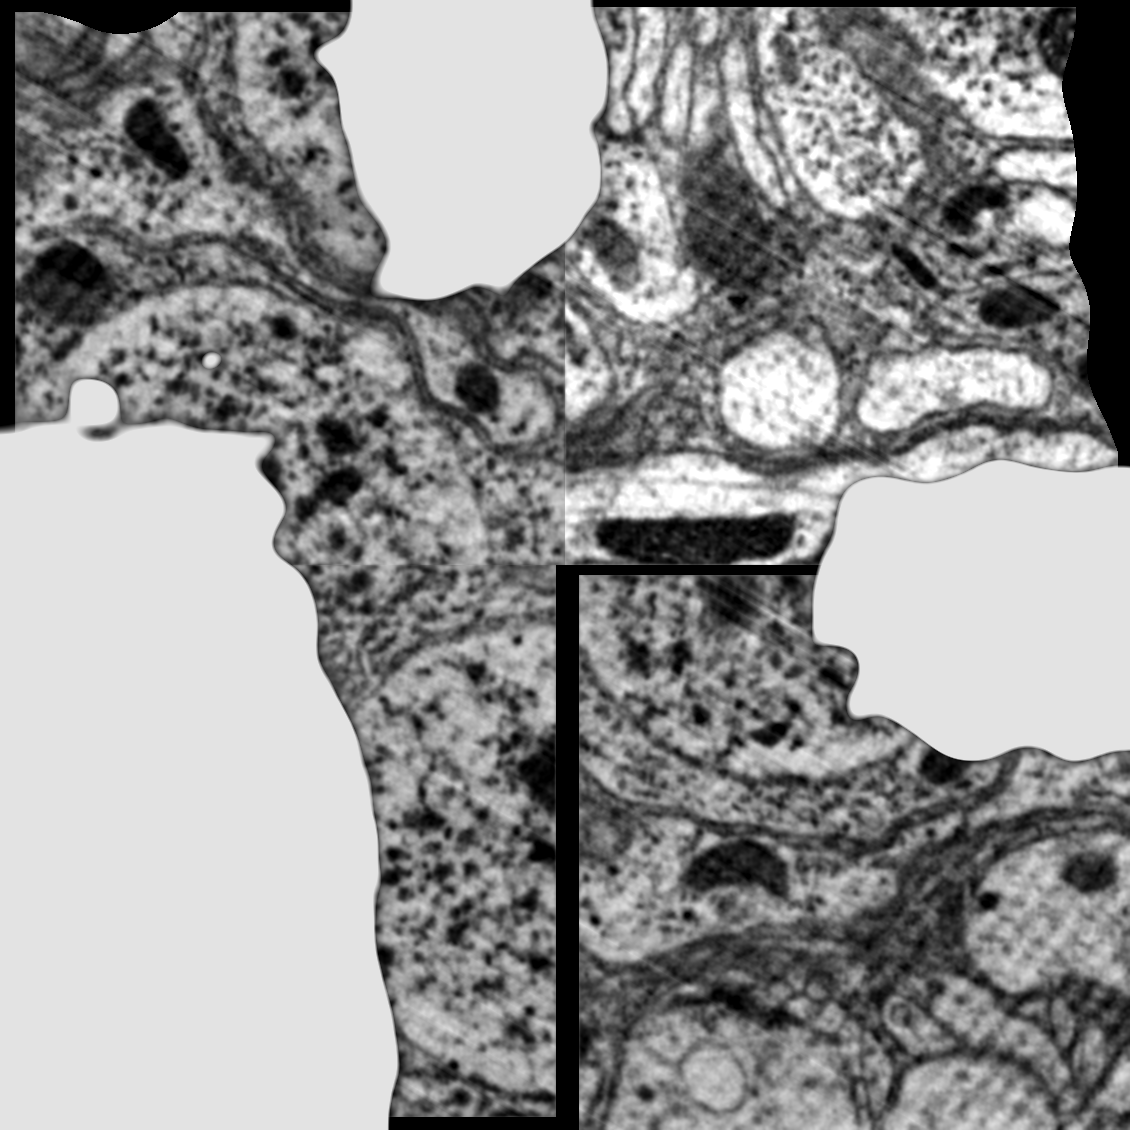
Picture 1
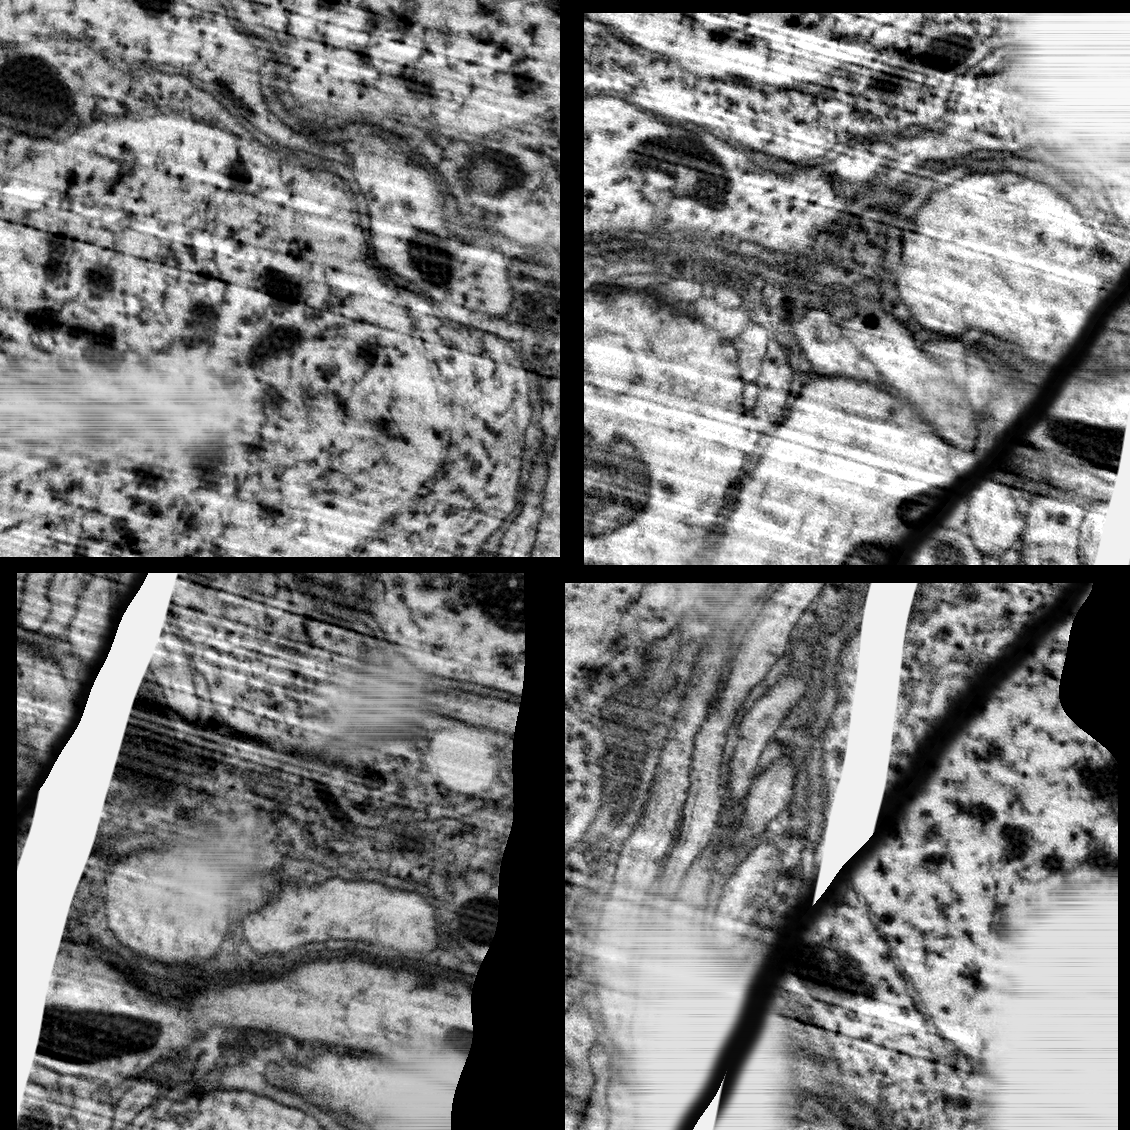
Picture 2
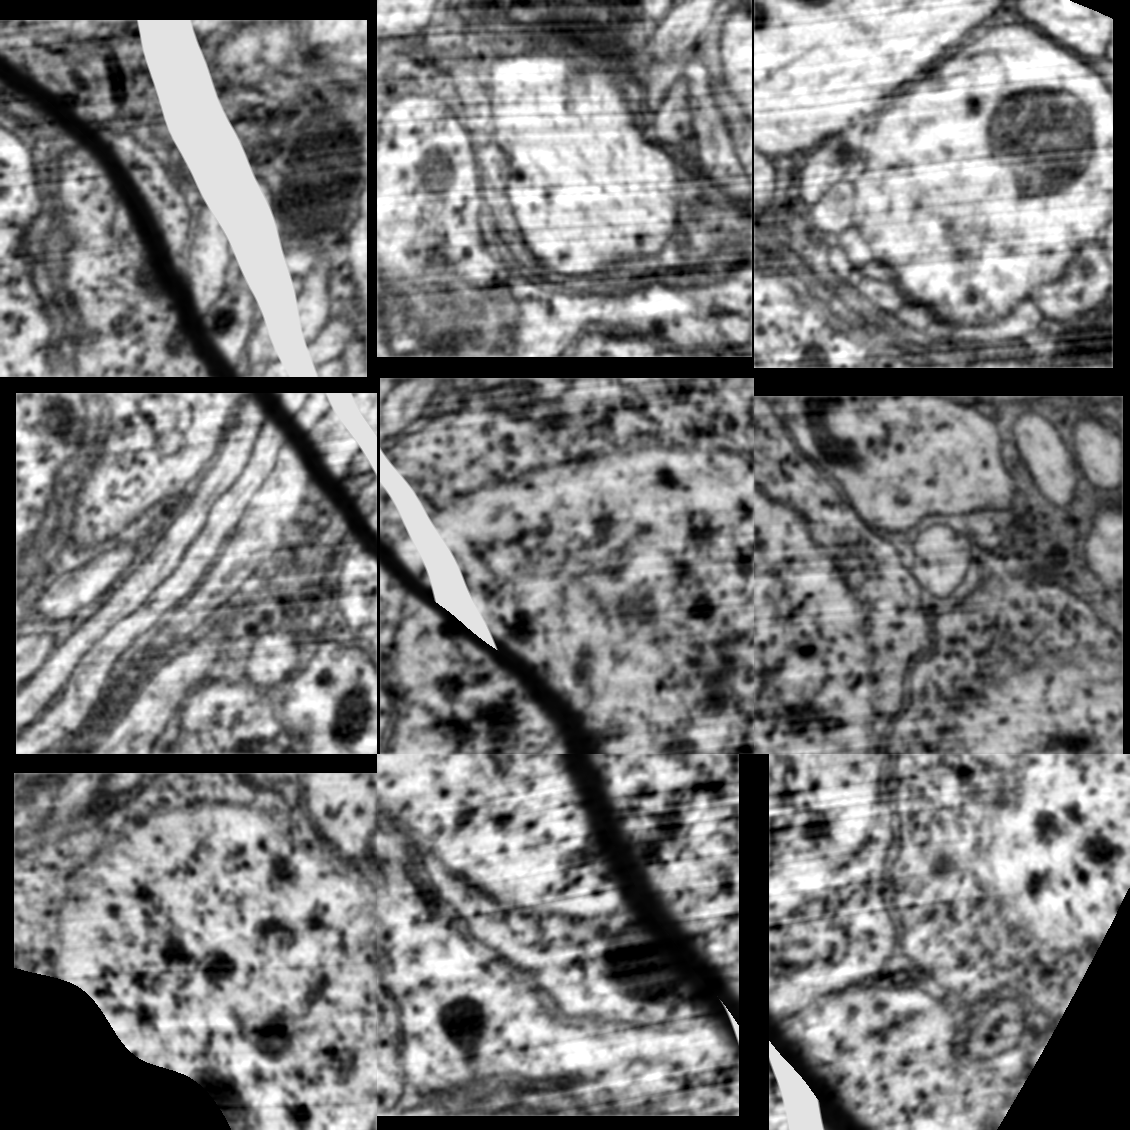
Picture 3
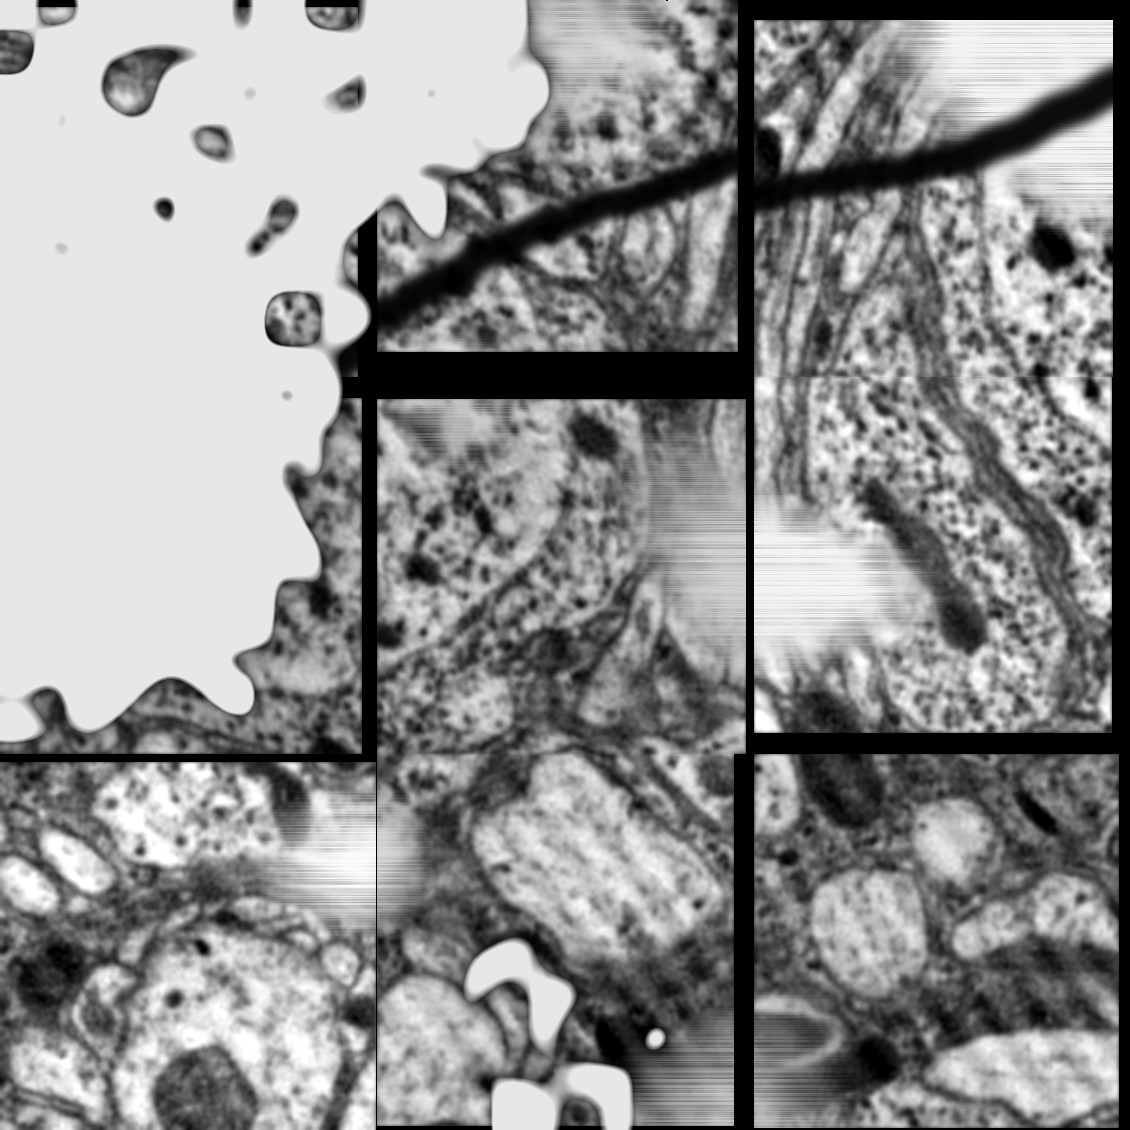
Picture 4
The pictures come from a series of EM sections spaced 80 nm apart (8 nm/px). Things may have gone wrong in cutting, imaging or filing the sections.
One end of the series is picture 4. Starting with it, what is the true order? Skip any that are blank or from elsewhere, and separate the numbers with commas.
4, 3, 2, 1

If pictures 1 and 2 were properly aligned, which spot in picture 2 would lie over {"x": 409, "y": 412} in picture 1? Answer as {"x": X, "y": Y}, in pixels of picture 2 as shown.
{"x": 358, "y": 277}

